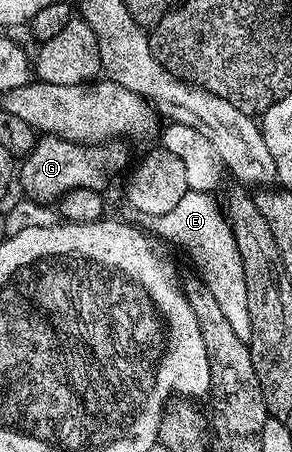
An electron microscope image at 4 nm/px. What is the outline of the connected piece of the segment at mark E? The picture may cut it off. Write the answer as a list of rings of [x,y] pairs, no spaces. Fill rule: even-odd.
[[[186,191],[180,202],[169,213],[153,220],[154,231],[166,239],[175,239],[194,254],[202,270],[204,286],[216,297],[216,305],[224,312],[228,325],[232,325],[236,337],[249,341],[252,337],[252,320],[248,318],[248,287],[244,285],[244,263],[240,261],[240,249],[232,237],[230,222],[221,202],[214,200],[209,191]]]

